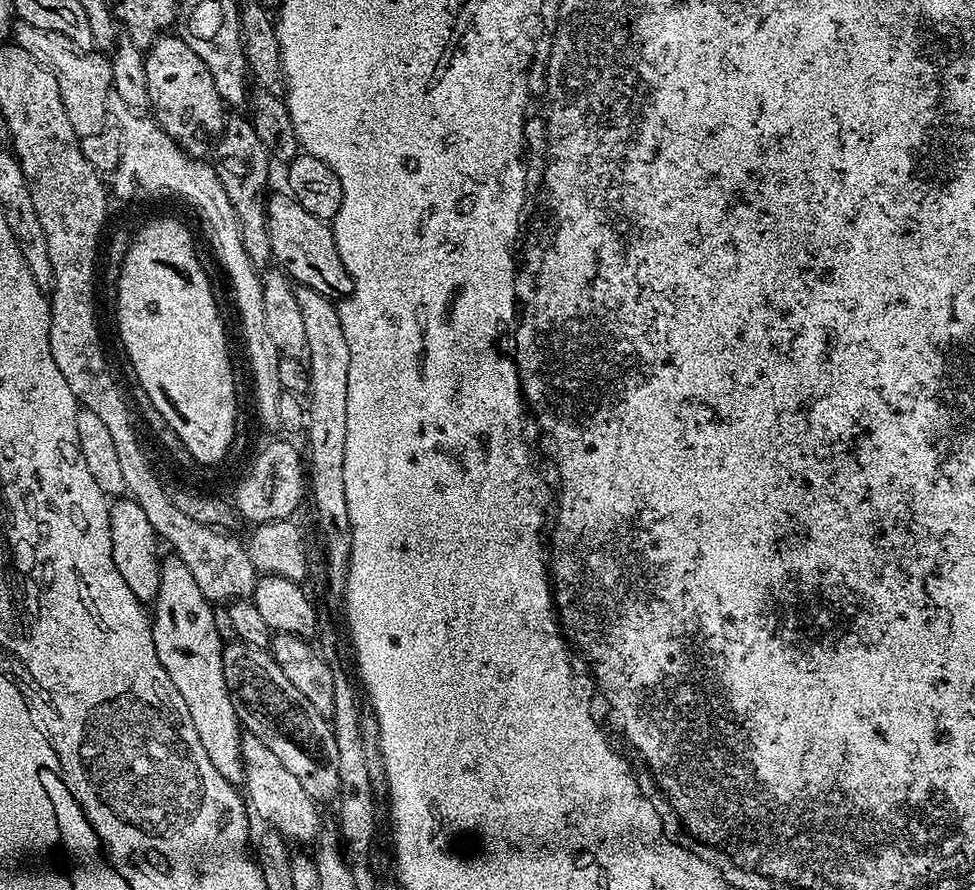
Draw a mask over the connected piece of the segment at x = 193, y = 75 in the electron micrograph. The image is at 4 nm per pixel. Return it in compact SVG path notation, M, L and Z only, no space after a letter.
M161 34L144 52L144 66L148 108L156 123L174 138L174 142L181 144L185 152L197 158L207 157L224 129L226 105L218 94L218 86L214 86L210 70L206 70L206 62L202 62L202 58L198 58L198 54L194 54L194 50L190 50L190 46L186 46L186 42L178 34Z

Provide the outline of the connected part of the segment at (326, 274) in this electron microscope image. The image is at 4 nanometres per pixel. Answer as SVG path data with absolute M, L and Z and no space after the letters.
M274 192L266 200L272 260L301 288L309 288L329 298L347 297L354 282L348 277L338 254L333 229L325 221L314 218L314 214L302 210L291 194Z

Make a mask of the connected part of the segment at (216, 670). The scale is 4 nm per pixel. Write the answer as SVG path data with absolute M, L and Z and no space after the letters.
M175 554L165 555L160 562L158 594L150 608L154 650L158 654L158 662L162 662L162 670L166 670L170 682L174 682L174 690L182 694L182 702L186 702L186 710L190 710L190 722L194 722L194 730L198 730L198 738L202 742L202 750L206 750L206 758L214 762L214 768L218 770L218 774L222 774L222 778L239 785L244 778L240 753L242 725L236 717L236 707L230 698L230 690L226 690L226 674L222 674L225 641L220 640L220 628L216 625L212 608L213 605L204 597L202 590L198 590L198 582L194 582L194 574L190 574L186 562L182 562Z

